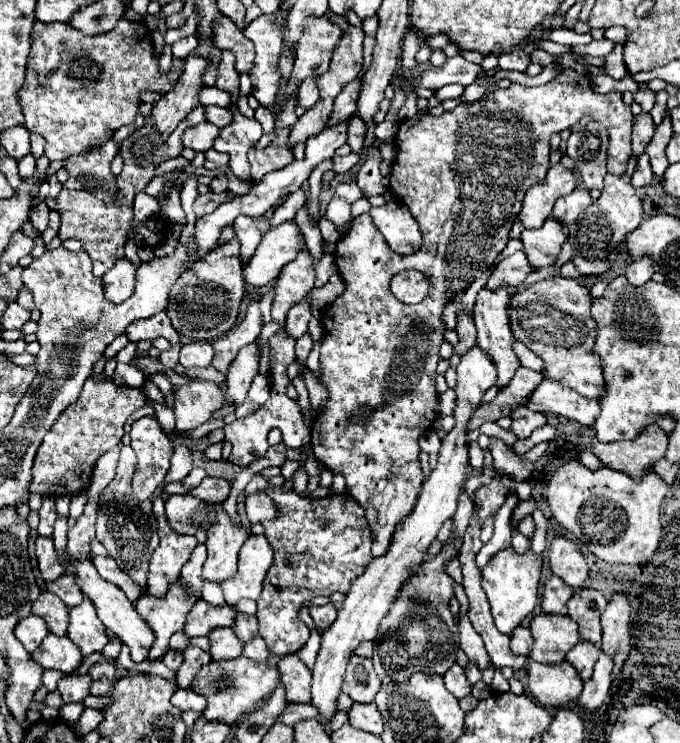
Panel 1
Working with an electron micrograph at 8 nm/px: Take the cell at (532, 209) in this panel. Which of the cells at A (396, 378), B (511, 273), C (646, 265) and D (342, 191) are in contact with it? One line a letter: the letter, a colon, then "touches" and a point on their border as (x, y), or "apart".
A: touches (531, 187)
B: apart
C: apart
D: apart

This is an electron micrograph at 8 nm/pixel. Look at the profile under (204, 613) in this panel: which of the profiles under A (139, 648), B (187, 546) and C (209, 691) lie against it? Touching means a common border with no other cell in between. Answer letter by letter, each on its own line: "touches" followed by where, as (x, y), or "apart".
A: apart
B: apart
C: apart

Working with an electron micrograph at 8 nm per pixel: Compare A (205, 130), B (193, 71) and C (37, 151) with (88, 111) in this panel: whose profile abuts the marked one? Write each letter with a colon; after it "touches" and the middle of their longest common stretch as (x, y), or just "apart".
A: apart
B: touches (178, 80)
C: touches (39, 134)

